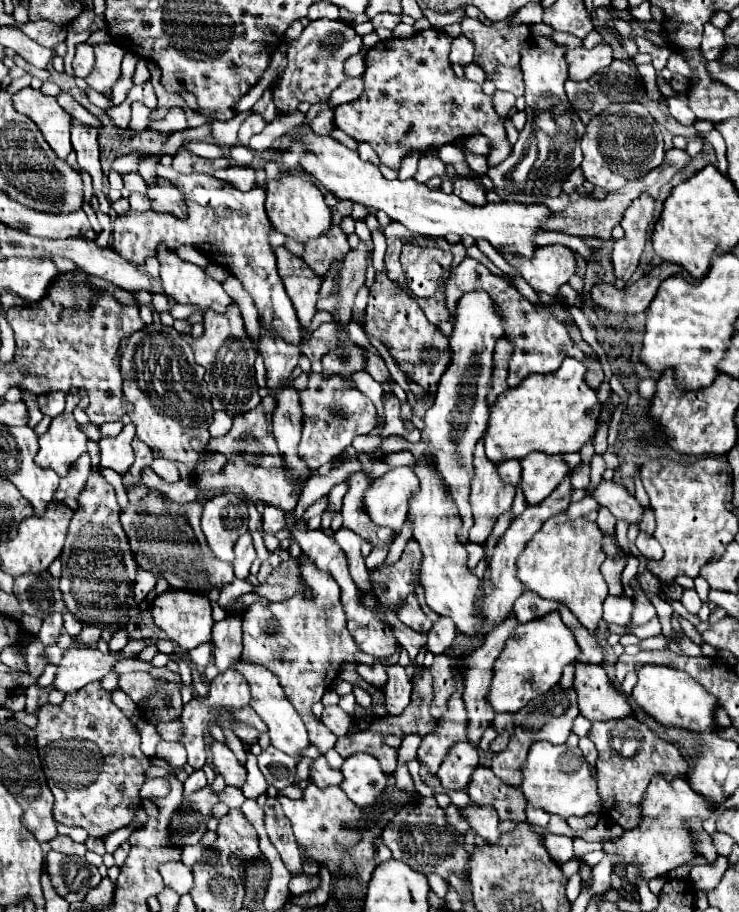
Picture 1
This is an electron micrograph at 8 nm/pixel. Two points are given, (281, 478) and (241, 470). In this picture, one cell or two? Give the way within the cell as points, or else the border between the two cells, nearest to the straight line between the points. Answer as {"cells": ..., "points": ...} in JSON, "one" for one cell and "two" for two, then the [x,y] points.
{"cells":"one","points":[[261,482]]}

